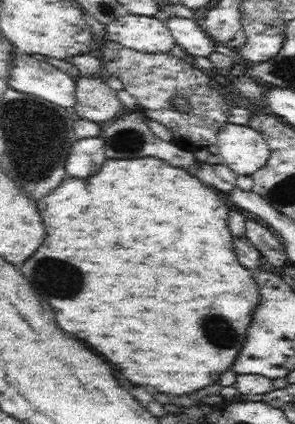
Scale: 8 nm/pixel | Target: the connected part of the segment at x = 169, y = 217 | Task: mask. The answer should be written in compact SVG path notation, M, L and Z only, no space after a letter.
M159 158L107 160L103 164L103 170L97 176L93 176L89 180L65 178L61 182L61 186L57 186L47 198L37 202L39 212L45 222L47 238L39 246L39 252L35 252L29 260L23 262L23 274L29 278L29 282L33 282L39 296L43 300L51 302L55 316L57 316L57 324L65 332L73 334L75 338L85 340L99 354L103 354L111 364L119 364L119 370L127 376L127 380L133 380L133 384L153 386L157 392L175 394L175 396L201 390L209 384L219 382L221 374L233 366L237 354L243 348L247 328L251 324L260 299L260 291L253 278L253 272L245 270L235 256L233 236L227 228L227 216L229 216L227 204L230 203L226 196L219 192L221 192L219 189L215 190L215 188L205 186L199 178L191 176L187 170L175 168L167 162L161 162Z

